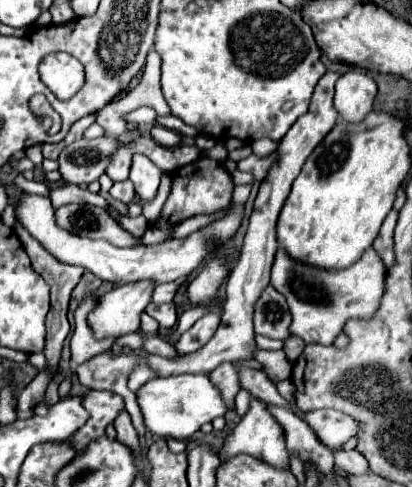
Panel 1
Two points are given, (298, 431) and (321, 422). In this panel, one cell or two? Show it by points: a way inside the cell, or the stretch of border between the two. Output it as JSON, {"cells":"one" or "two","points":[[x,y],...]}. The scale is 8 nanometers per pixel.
{"cells":"two","points":[[301,417],[304,422],[310,425],[310,428],[314,429],[316,436],[322,441],[322,444],[332,449]]}

